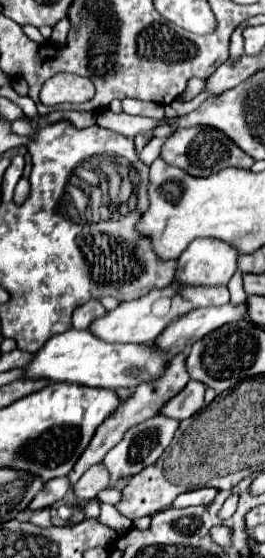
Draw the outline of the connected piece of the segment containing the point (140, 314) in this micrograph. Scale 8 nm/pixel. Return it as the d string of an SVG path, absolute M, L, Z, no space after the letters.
M171 284L169 288L153 290L139 300L121 302L115 310L107 312L99 320L93 320L89 330L99 340L105 340L111 344L147 344L147 342L153 342L171 320L187 314L187 310L205 308L205 306L223 306L227 302L229 302L229 290L225 286L221 288L179 288L177 284Z

